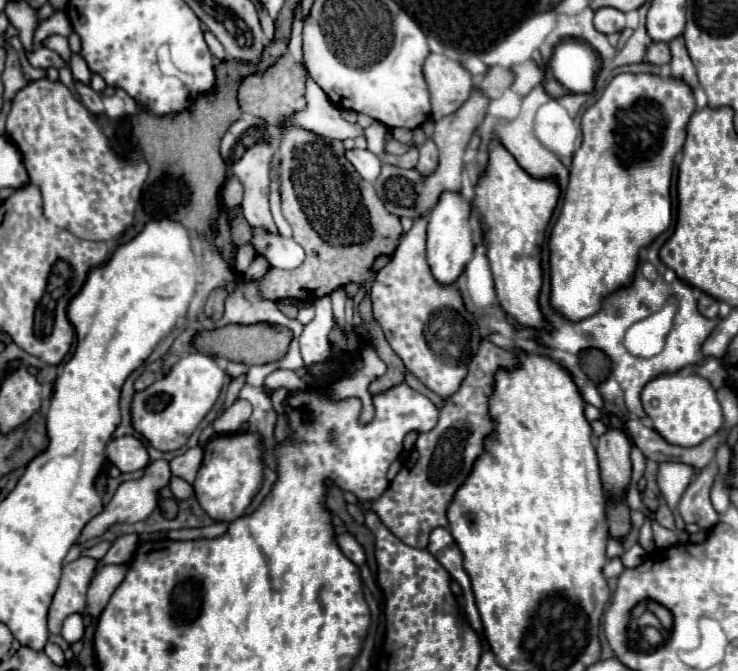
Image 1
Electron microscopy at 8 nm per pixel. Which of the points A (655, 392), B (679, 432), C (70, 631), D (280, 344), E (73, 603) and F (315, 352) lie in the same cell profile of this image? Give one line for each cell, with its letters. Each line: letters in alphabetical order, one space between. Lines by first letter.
A B
C
D
E
F

